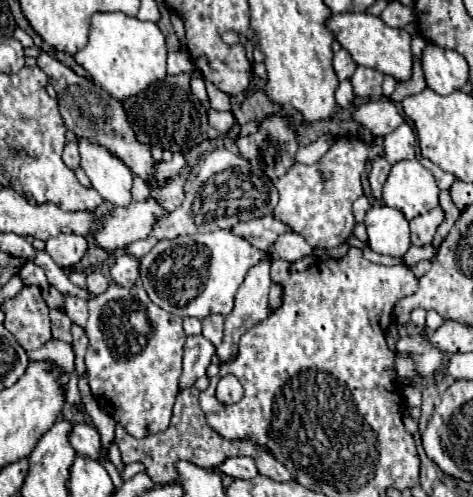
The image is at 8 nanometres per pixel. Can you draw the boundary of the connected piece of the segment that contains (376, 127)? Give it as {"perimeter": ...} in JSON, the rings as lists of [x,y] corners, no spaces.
{"perimeter":[[[380,97],[378,101],[356,105],[352,109],[352,119],[362,129],[368,129],[372,135],[380,135],[380,137],[392,133],[400,123],[404,123],[404,115],[388,97]]]}

